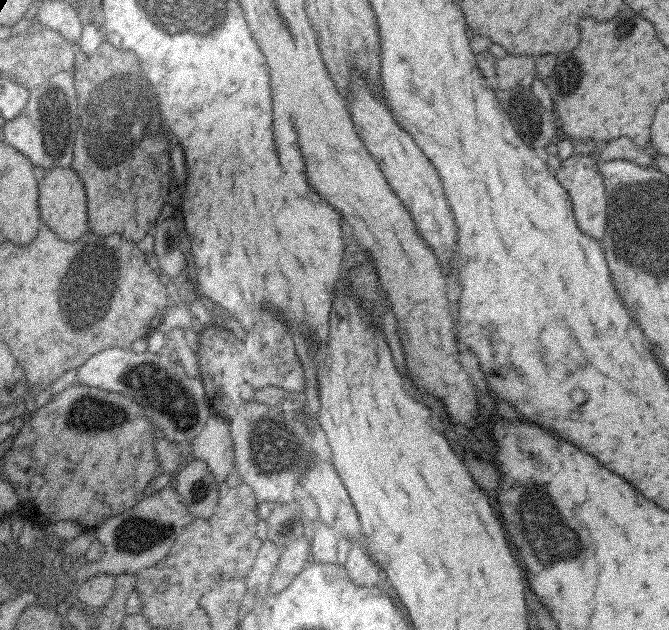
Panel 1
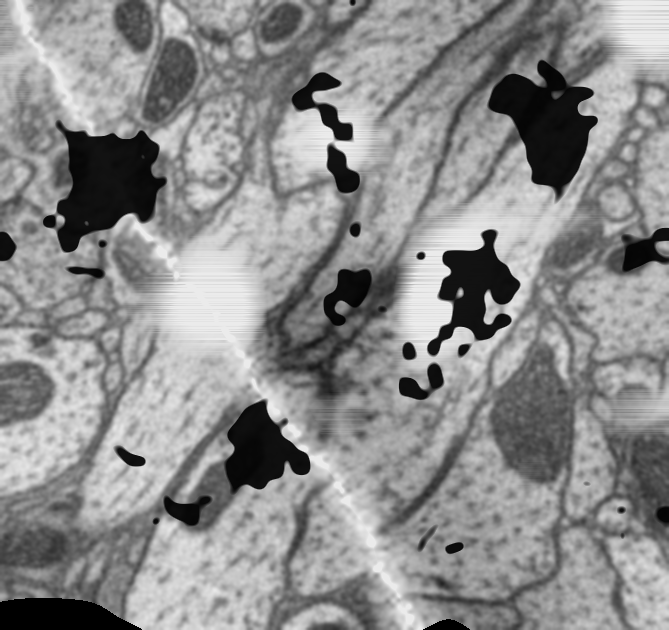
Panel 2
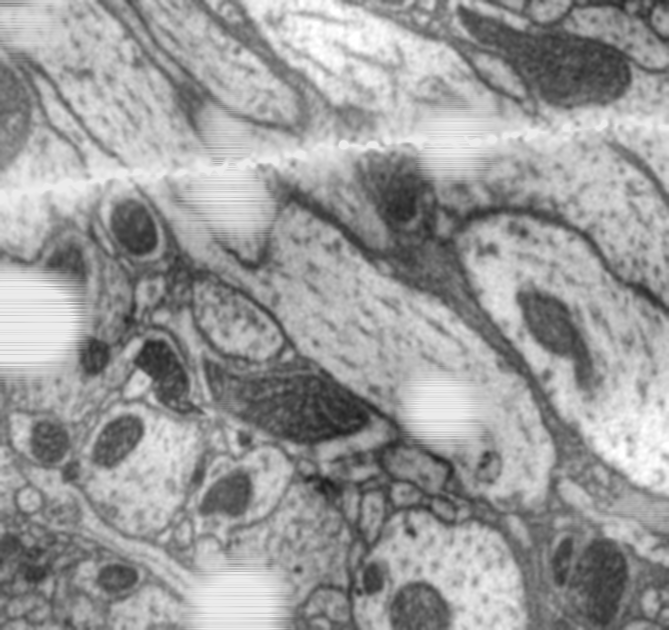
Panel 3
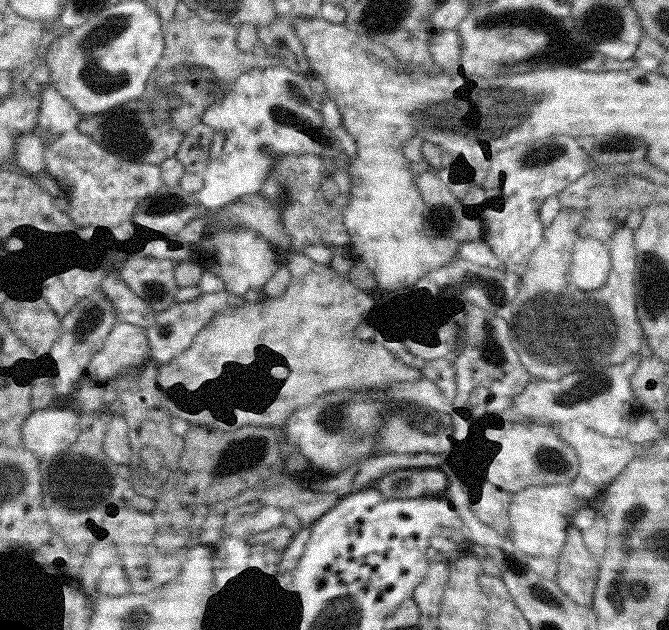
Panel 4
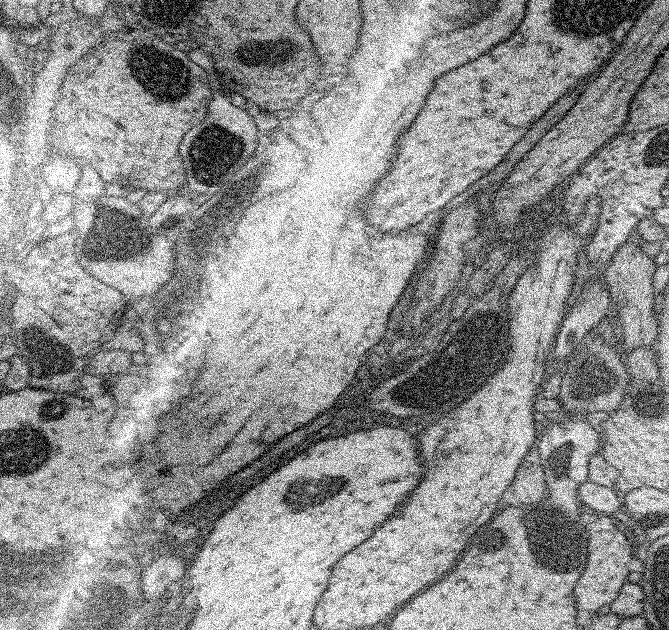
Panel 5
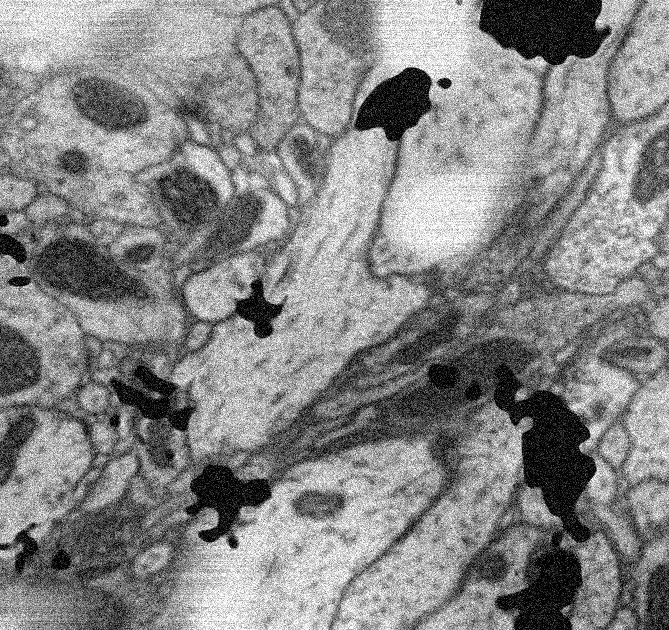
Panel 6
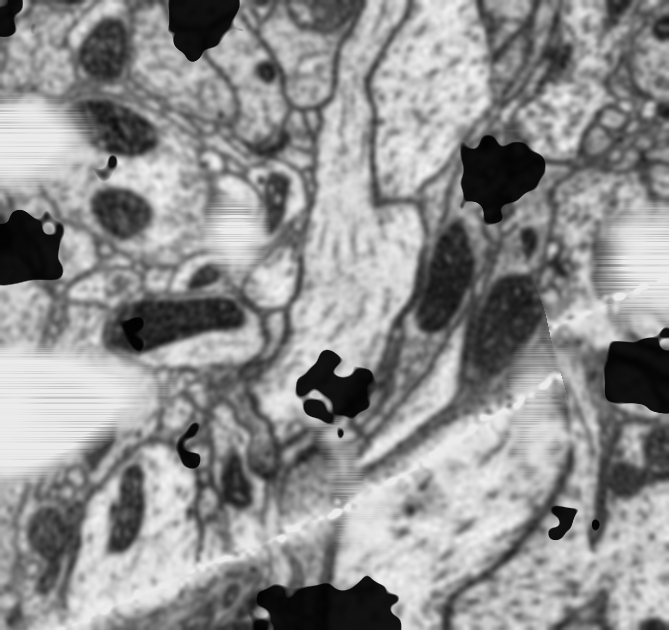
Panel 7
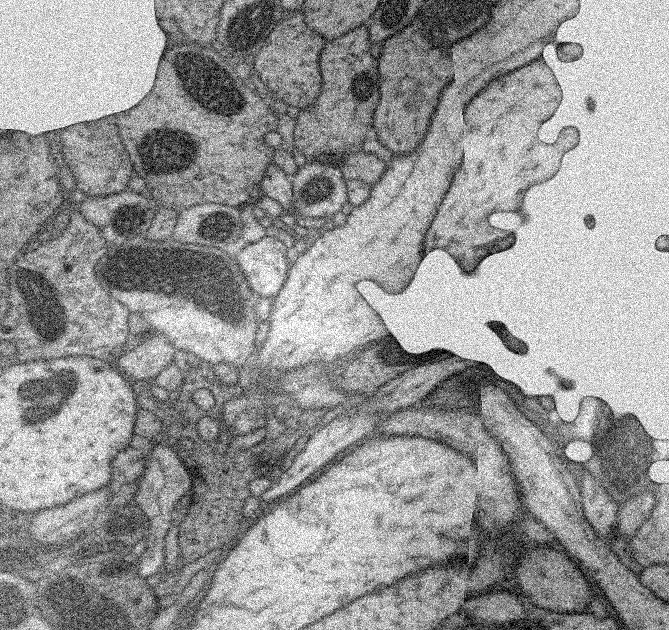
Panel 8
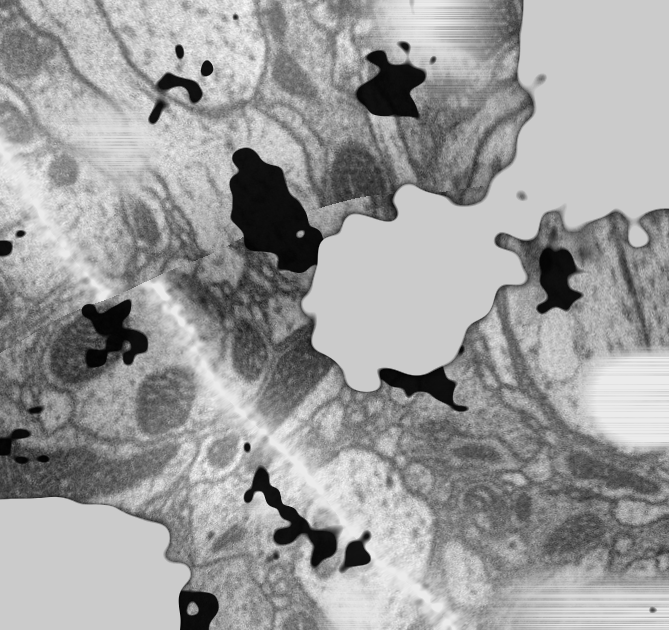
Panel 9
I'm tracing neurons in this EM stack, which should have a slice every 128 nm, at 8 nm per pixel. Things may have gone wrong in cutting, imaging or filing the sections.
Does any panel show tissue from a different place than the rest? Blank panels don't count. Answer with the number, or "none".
4

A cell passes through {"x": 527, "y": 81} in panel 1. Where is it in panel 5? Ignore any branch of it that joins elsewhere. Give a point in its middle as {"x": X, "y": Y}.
{"x": 632, "y": 283}

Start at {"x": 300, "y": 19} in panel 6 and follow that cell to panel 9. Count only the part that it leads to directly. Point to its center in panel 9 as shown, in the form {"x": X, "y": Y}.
{"x": 31, "y": 61}

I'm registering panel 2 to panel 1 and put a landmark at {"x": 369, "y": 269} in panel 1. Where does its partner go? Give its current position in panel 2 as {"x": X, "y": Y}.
{"x": 347, "y": 208}

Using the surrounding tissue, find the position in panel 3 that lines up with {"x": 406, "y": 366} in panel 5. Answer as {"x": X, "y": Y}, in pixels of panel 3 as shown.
{"x": 375, "y": 204}

